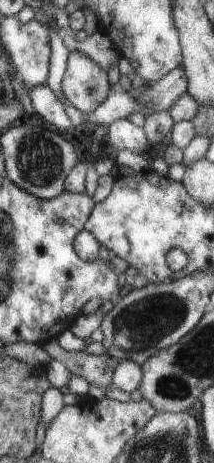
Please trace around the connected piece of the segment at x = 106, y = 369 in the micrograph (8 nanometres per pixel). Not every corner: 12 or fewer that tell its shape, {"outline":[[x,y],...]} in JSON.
{"outline":[[58,340],[43,348],[91,386],[113,386],[121,361],[66,351]]}

